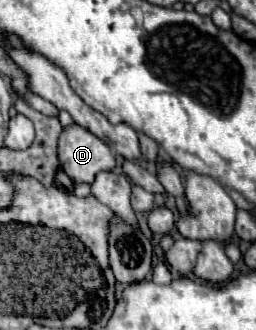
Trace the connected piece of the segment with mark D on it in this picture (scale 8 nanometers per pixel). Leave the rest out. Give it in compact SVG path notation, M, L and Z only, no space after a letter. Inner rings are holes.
M76 123L62 131L58 159L64 173L76 183L92 183L96 173L110 171L116 165L108 145Z

